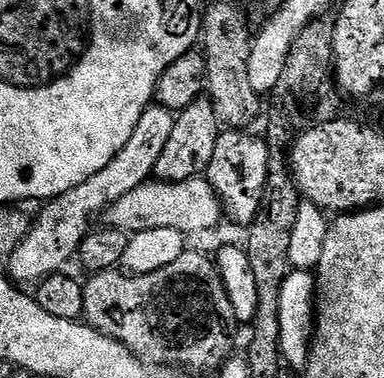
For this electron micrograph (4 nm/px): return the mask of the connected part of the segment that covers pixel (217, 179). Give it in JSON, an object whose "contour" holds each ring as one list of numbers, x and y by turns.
{"contour":[[227,128,217,136,217,144,213,148,213,160,209,160,205,177,222,202,226,217,240,222,243,228,250,227,251,221,259,215,267,183,270,155,271,148,266,141,262,137,254,138,246,129]]}

